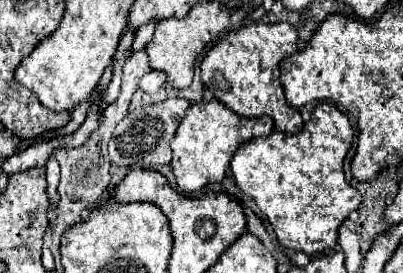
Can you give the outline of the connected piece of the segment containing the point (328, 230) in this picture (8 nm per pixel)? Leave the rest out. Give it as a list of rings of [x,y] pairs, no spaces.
[[[320,102],[312,110],[310,122],[304,124],[304,128],[298,134],[286,136],[286,134],[274,130],[268,136],[260,136],[260,138],[252,138],[252,140],[244,142],[236,150],[236,154],[230,162],[234,180],[242,192],[246,192],[248,196],[252,196],[256,200],[258,208],[268,218],[278,242],[284,248],[304,252],[306,256],[312,256],[326,248],[334,248],[338,226],[348,218],[350,212],[358,210],[360,192],[354,190],[346,182],[344,170],[342,170],[344,156],[352,146],[352,136],[354,136],[354,130],[352,130],[348,118],[342,112],[338,112],[334,106]]]

